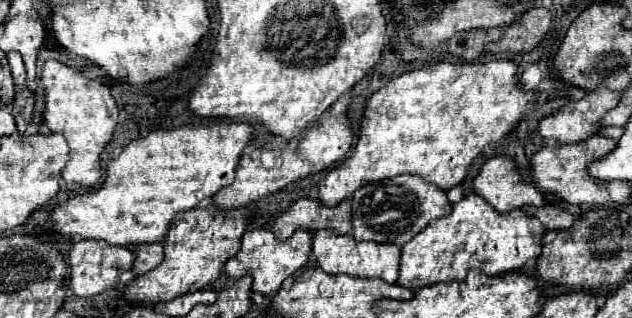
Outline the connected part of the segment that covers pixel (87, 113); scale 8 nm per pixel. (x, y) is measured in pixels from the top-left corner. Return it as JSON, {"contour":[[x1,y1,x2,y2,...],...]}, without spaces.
{"contour":[[54,60,44,64,42,82,46,90,44,122,52,132,62,134,70,146,70,160,62,172,62,178,84,188,98,188,102,176,100,154,112,142,118,126,116,100,104,84,90,80,84,74]]}

